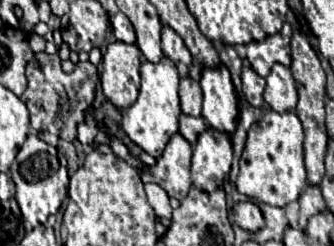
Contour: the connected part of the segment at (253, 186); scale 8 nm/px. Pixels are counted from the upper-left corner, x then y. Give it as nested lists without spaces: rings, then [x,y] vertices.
[[[267,110],[259,122],[249,128],[247,144],[239,162],[237,190],[257,202],[269,206],[287,206],[297,200],[309,186],[305,164],[303,164],[303,126],[295,112],[273,112]]]

